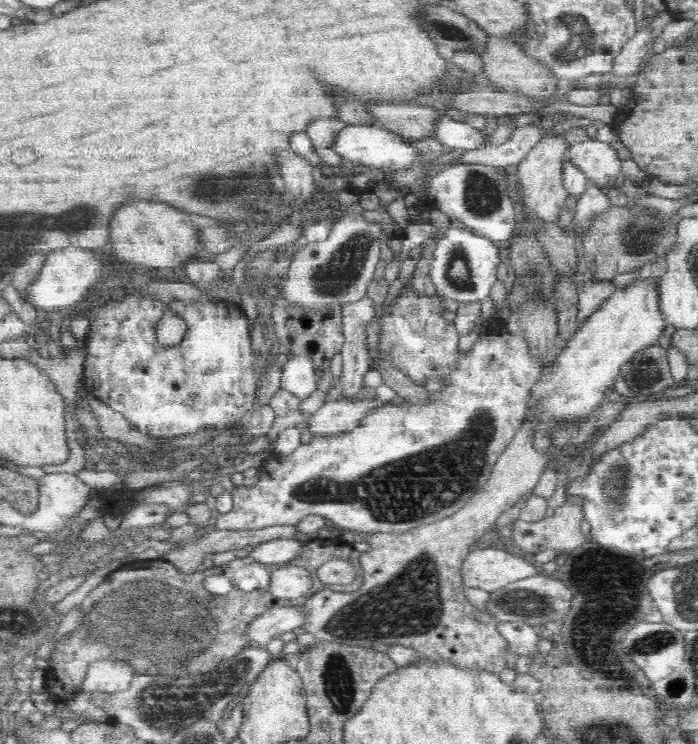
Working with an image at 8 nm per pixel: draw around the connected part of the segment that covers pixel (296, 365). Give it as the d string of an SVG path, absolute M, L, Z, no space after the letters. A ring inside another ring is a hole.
M285 355L282 362L280 388L300 400L308 398L317 389L313 360L304 355Z

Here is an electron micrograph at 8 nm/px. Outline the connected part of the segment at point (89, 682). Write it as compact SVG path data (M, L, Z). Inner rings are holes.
M96 660L89 664L81 691L86 694L115 694L126 691L132 683L135 670L129 664L116 660Z

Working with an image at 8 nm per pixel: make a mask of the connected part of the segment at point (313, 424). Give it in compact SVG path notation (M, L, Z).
M401 397L382 402L379 398L370 400L362 399L357 401L355 398L350 400L335 400L324 403L310 418L304 433L314 434L336 434L340 435L346 431L354 430L359 422L373 408L387 405L388 403L401 403L404 401Z

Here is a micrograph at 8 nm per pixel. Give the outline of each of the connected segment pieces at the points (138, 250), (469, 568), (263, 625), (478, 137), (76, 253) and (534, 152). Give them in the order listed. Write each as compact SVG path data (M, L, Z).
M130 202L130 206L122 206L122 210L114 212L109 232L108 248L116 259L132 266L146 264L149 271L182 267L202 246L202 242L198 244L198 226L194 224L192 214L156 202Z
M479 544L461 564L461 575L466 587L491 593L511 582L536 575L536 568L526 560L504 552L504 549L496 550Z
M274 604L274 606L270 606L260 616L249 622L249 644L265 647L270 640L300 627L304 619L305 610L303 610L303 606L282 607Z
M445 115L435 122L432 137L444 146L465 151L478 149L482 146L482 142L487 135L482 133L483 131L480 132L470 127L459 117Z
M64 248L52 252L46 257L44 267L40 270L38 278L28 286L23 299L32 304L41 316L47 312L62 314L74 302L82 300L88 292L92 292L96 280L100 278L104 264L90 252L90 249Z
M556 131L549 133L522 159L517 166L516 176L522 184L522 196L526 204L526 212L534 218L540 218L547 224L556 224L560 220L560 213L564 210L568 196L563 185L562 168L564 168L565 155L569 149L564 134Z

